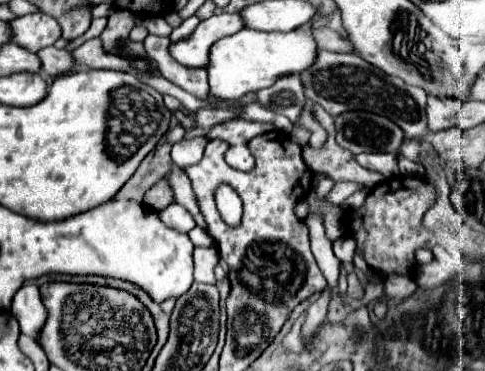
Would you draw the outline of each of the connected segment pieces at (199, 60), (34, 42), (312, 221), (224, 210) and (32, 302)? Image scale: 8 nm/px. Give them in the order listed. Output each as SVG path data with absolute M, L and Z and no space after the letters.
M219 13L201 21L197 29L187 35L187 39L171 43L169 51L177 59L177 63L183 63L185 67L205 67L209 61L209 47L215 41L237 33L239 29L243 29L243 21L237 13Z
M29 13L23 17L15 17L9 21L11 27L11 41L19 43L21 47L27 47L27 51L39 51L31 47L49 47L61 37L59 23L45 15L45 13Z
M307 217L305 223L309 225L309 231L311 231L311 251L315 255L315 261L319 265L321 273L327 279L327 287L329 289L337 289L341 261L335 257L333 247L331 247L331 241L325 237L325 229L321 225L321 219Z
M219 185L215 191L215 201L217 201L217 211L221 219L229 225L235 227L241 223L241 199L235 195L235 191L229 185Z
M25 285L15 293L13 305L11 305L11 315L15 315L15 319L19 321L21 333L25 333L33 339L39 335L39 327L43 327L43 323L47 319L47 311L41 303L39 289L35 285Z

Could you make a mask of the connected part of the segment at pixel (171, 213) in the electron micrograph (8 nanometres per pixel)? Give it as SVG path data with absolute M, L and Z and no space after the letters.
M171 203L165 209L161 209L159 217L167 227L173 227L183 233L188 233L196 226L191 214L177 203Z

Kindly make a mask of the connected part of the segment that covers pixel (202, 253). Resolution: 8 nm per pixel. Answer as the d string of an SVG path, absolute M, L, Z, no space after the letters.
M195 247L193 253L193 263L195 263L195 281L201 283L215 283L215 265L219 263L219 253L209 247Z

